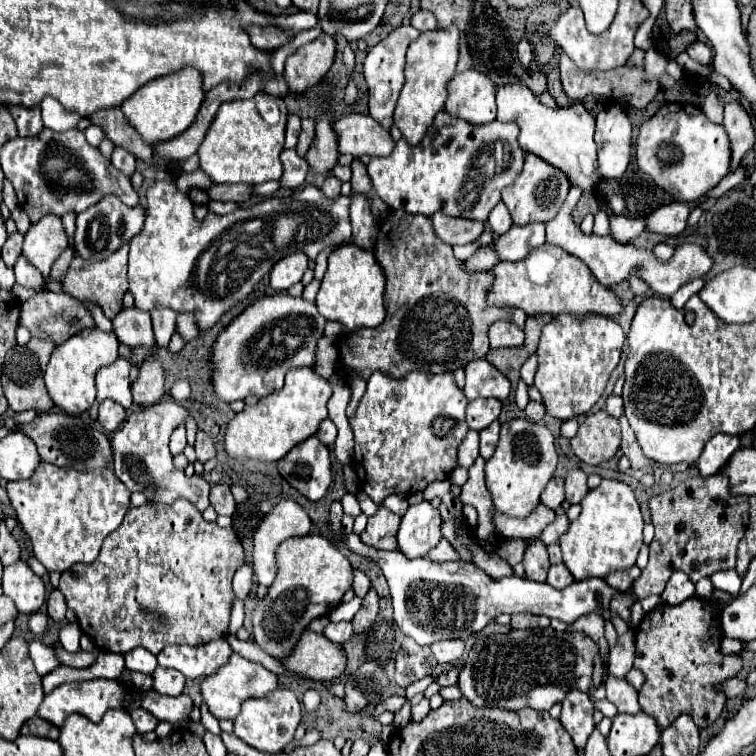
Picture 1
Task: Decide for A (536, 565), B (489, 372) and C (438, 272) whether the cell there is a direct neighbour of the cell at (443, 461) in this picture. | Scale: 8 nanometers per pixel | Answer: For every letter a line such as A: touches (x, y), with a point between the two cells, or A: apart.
A: apart
B: touches (465, 395)
C: touches (408, 373)

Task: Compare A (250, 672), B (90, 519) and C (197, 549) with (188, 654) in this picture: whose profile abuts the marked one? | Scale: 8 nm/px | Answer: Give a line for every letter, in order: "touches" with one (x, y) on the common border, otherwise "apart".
A: touches (219, 667)
B: apart
C: touches (190, 645)

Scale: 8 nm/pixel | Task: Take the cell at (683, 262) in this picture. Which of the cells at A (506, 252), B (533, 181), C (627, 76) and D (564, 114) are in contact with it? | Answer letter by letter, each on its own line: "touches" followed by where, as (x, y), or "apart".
A: touches (544, 232)
B: touches (561, 206)
C: apart
D: touches (579, 187)

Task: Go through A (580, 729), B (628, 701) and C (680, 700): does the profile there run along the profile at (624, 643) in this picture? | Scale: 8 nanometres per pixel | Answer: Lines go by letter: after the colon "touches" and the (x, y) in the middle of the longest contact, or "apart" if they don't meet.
A: apart
B: touches (615, 676)
C: touches (634, 647)

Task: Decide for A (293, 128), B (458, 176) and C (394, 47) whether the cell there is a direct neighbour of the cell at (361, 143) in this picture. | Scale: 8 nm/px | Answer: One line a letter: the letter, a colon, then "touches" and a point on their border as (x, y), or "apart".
A: apart
B: touches (384, 155)
C: touches (376, 120)

